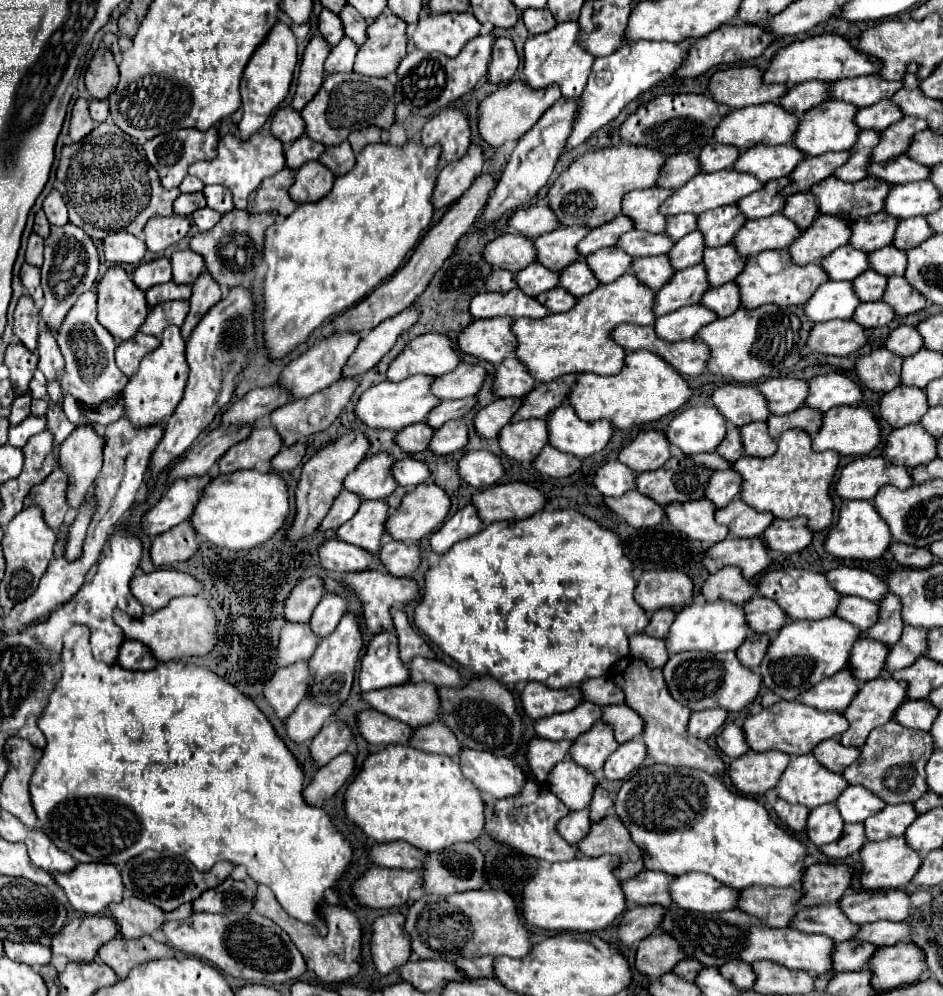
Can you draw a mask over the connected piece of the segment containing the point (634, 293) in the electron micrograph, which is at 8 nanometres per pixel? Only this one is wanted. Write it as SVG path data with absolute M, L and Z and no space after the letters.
M626 272L624 276L620 276L618 280L614 280L612 284L600 284L598 288L594 288L590 294L584 294L576 300L576 306L568 312L562 314L548 314L540 320L524 320L524 318L516 318L512 320L512 334L516 336L516 350L514 356L528 368L530 376L536 382L548 382L548 380L556 380L568 372L564 370L584 370L584 372L592 372L592 374L600 374L600 376L612 376L616 372L622 370L624 364L624 356L626 350L616 346L616 342L610 342L610 330L616 324L628 322L628 324L654 324L656 316L652 312L652 300L654 300L654 290L642 286L634 274Z

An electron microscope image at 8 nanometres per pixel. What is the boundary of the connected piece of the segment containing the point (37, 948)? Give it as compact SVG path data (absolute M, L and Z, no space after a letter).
M6 940L4 942L4 956L8 956L14 962L24 962L28 966L42 966L42 964L50 962L52 952L48 946L42 946L42 944L34 944L34 942L16 944L16 942Z

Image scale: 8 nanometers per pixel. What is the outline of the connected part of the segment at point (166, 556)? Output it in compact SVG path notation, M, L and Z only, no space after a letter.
M184 522L154 538L150 558L154 566L168 566L174 562L188 560L196 552L196 548L198 548L196 532L192 530L190 522Z

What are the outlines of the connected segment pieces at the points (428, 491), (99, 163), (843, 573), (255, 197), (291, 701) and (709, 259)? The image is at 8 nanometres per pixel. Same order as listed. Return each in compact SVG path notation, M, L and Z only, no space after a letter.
M418 484L406 492L400 508L386 520L386 532L398 542L418 542L444 522L450 500L436 484Z
M112 122L96 126L84 140L62 148L54 188L68 204L70 222L82 228L92 240L102 240L112 232L142 236L142 230L152 216L172 214L172 202L180 194L178 188L162 188L142 146L132 140L132 136L124 136Z
M838 566L826 572L826 580L842 596L860 596L870 602L878 602L880 596L888 592L888 584L882 578L876 578L868 570Z
M284 168L284 172L278 172L276 176L264 180L260 188L250 196L248 200L248 212L272 212L276 210L282 216L288 216L296 210L296 202L288 196L290 184L296 180L294 170Z
M306 662L278 668L270 680L264 684L264 698L274 708L280 720L286 720L288 714L304 700L308 688L308 666Z
M732 244L720 246L720 248L706 248L702 264L706 266L708 284L720 286L726 282L732 282L734 276L744 268L746 258L742 258Z

